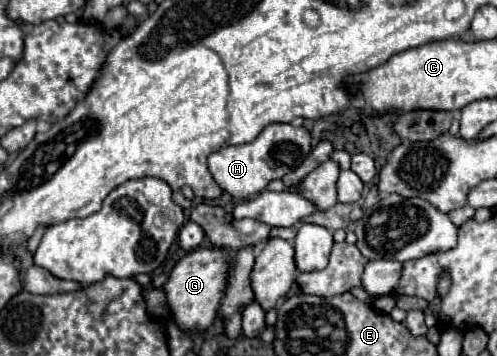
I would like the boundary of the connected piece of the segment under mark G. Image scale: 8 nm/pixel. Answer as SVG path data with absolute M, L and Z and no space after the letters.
M194 249L186 253L170 271L168 281L162 285L162 291L166 295L166 305L174 317L174 323L180 331L192 333L192 331L206 331L220 307L220 295L224 295L224 279L228 273L228 259L232 251L222 251L222 249Z

